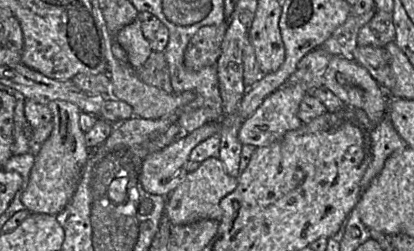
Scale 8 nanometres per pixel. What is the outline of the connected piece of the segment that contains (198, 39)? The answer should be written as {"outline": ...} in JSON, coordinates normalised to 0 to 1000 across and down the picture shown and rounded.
{"outline":[[[548,84],[527,108],[493,104],[483,112],[447,199],[447,267],[461,283],[483,283],[495,267],[522,259],[548,116]]]}

